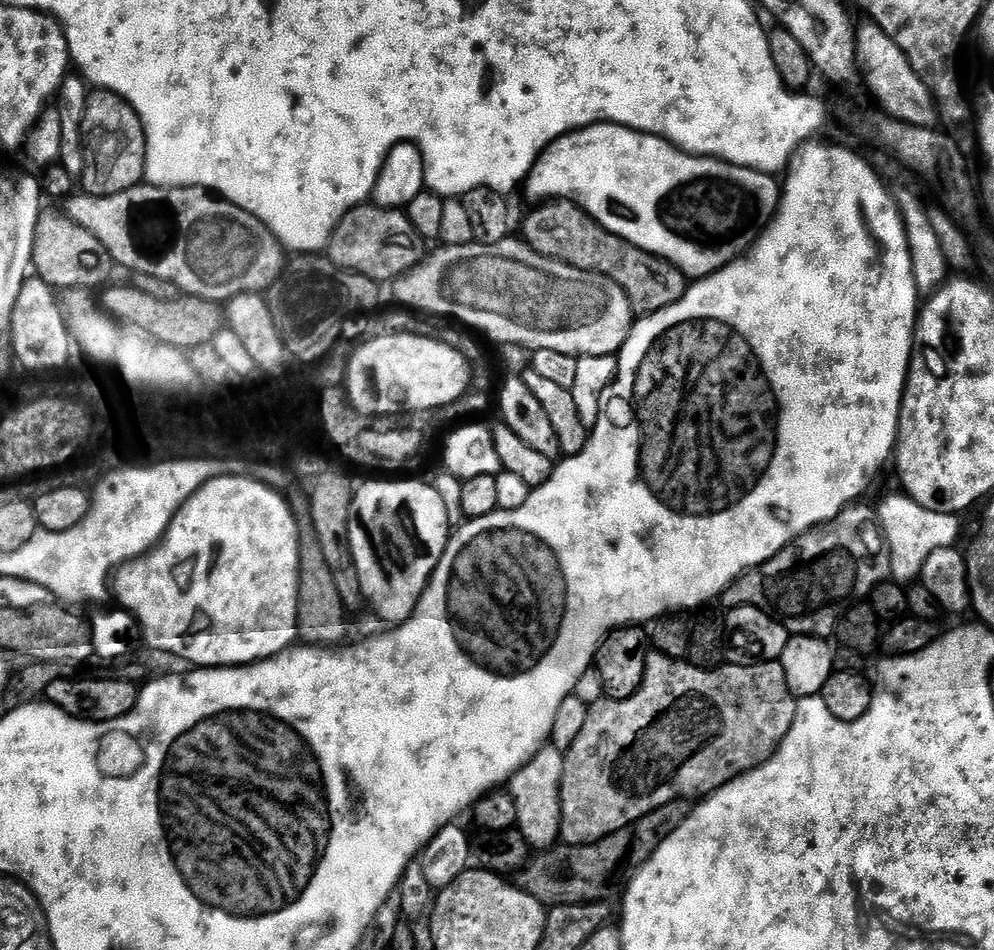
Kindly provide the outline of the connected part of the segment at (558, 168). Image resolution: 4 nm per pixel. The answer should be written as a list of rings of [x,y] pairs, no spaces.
[[[605,123],[579,128],[555,140],[536,159],[526,181],[527,188],[529,198],[536,202],[568,200],[580,205],[610,234],[673,264],[688,278],[714,274],[744,255],[776,215],[782,191],[775,175],[694,156],[667,139]]]

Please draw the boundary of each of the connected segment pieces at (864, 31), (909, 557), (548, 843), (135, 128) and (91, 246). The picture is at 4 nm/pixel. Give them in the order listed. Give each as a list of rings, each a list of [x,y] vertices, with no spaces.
[[[871,22],[859,25],[855,33],[856,58],[862,69],[862,76],[868,79],[868,88],[876,95],[876,100],[885,108],[887,115],[903,124],[917,124],[920,128],[930,128],[937,123],[938,113],[932,103],[930,90],[914,74],[906,54],[893,42],[888,35]]]
[[[888,496],[878,507],[878,523],[884,534],[886,551],[890,557],[890,576],[895,583],[904,586],[921,579],[921,572],[930,554],[956,544],[960,532],[961,517],[946,512],[931,512],[921,507],[911,496]]]
[[[545,746],[510,781],[510,795],[516,810],[516,828],[529,849],[548,850],[560,840],[560,775],[564,769],[564,758],[565,753]]]
[[[96,90],[89,95],[84,111],[82,155],[83,191],[90,196],[113,196],[125,192],[124,184],[137,187],[144,180],[144,128],[129,104],[112,92]]]
[[[45,211],[41,215],[30,237],[30,252],[31,248],[35,275],[53,290],[92,290],[95,284],[104,280],[104,272],[100,269],[102,252],[99,242],[59,211]]]

